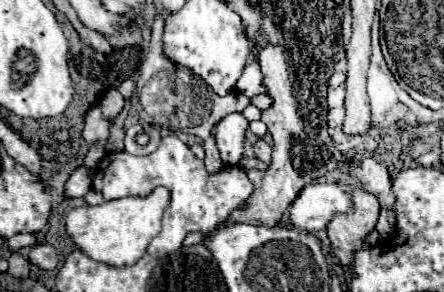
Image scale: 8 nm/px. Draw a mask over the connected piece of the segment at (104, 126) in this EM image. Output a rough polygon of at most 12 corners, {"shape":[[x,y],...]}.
{"shape":[[93,106],[85,116],[83,140],[87,146],[105,144],[113,122]]}

